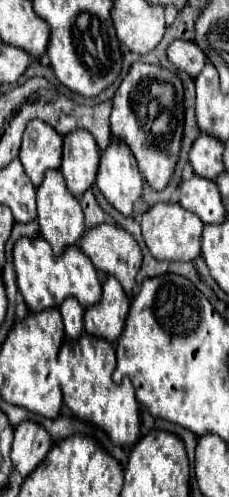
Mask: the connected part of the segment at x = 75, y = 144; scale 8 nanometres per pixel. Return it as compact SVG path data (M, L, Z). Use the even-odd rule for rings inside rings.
M76 129L64 137L64 157L62 157L62 175L66 179L68 191L74 197L86 193L96 179L100 165L100 149L84 129Z

